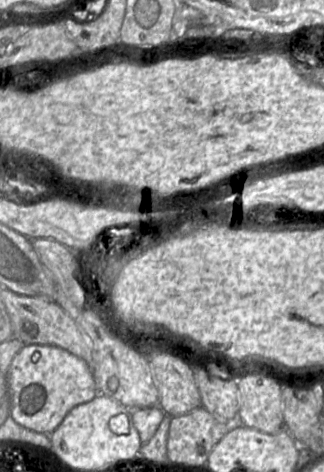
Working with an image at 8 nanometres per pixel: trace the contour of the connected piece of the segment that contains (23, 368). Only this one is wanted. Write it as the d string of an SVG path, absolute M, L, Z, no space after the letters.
M24 345L8 370L10 416L20 425L51 434L68 412L93 400L99 393L89 365L76 355L54 345Z

